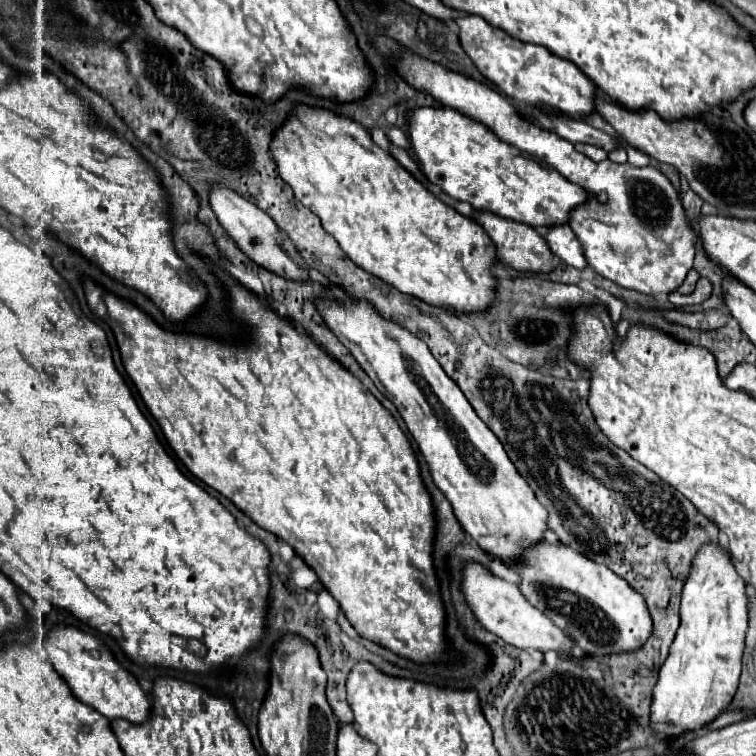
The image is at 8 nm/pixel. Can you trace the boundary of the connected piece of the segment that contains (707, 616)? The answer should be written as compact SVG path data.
M715 545L701 547L683 587L681 627L653 689L651 723L657 733L677 737L689 729L701 729L729 707L741 673L747 609L745 581L729 557Z

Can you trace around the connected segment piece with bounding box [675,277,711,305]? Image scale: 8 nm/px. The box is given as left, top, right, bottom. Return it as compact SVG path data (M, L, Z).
M701 277L701 279L697 281L695 291L693 291L691 295L687 295L687 297L681 295L681 297L679 297L681 303L675 303L675 305L697 305L697 303L703 303L709 295L711 295L711 283L709 283L705 277Z

